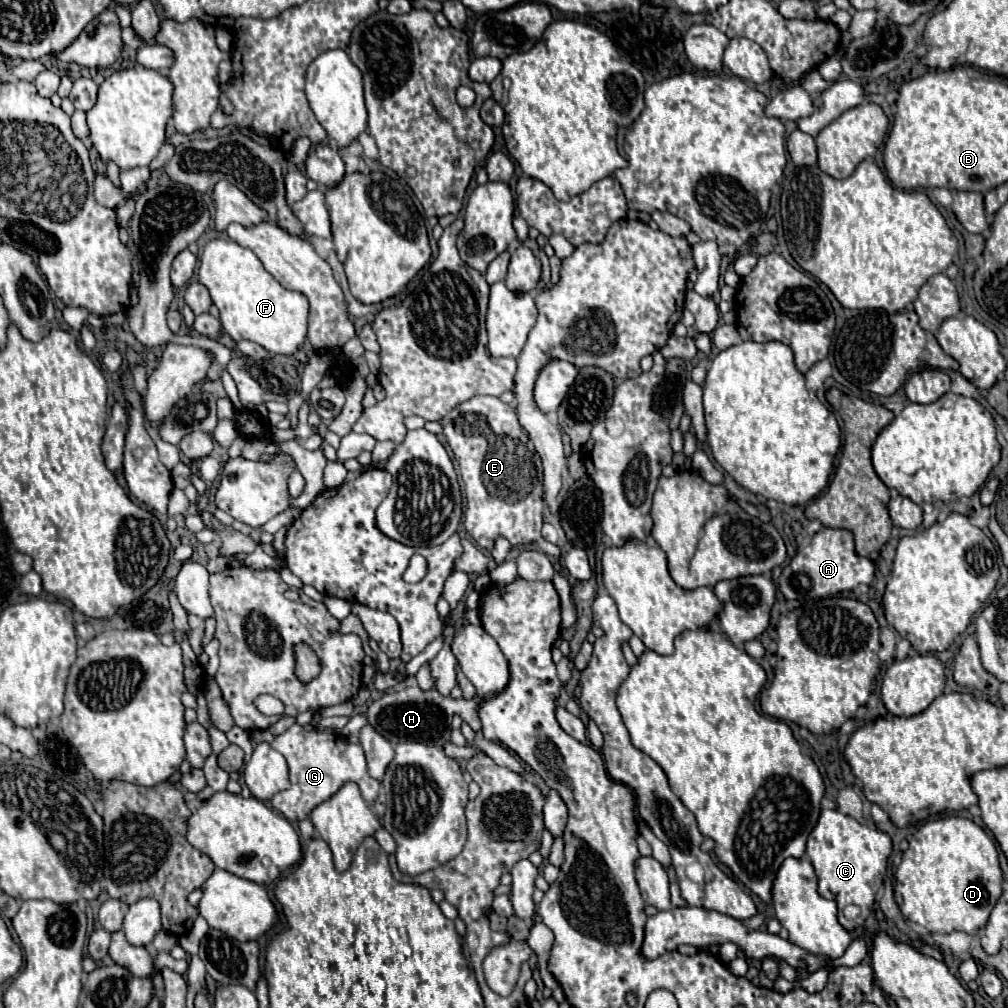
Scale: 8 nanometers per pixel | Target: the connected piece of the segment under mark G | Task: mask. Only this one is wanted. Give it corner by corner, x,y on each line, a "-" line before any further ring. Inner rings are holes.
296,722
286,732
282,732
280,736
274,738
272,748
278,750
286,758
288,770
290,770
290,788
278,792
272,798
272,806
288,820
308,818
308,814
312,812
314,806
328,800
348,780
352,780
360,786
360,792
368,804
372,804
378,796
380,782
368,774
368,764
366,764
362,746
348,742
340,734
322,732
314,726
304,728

